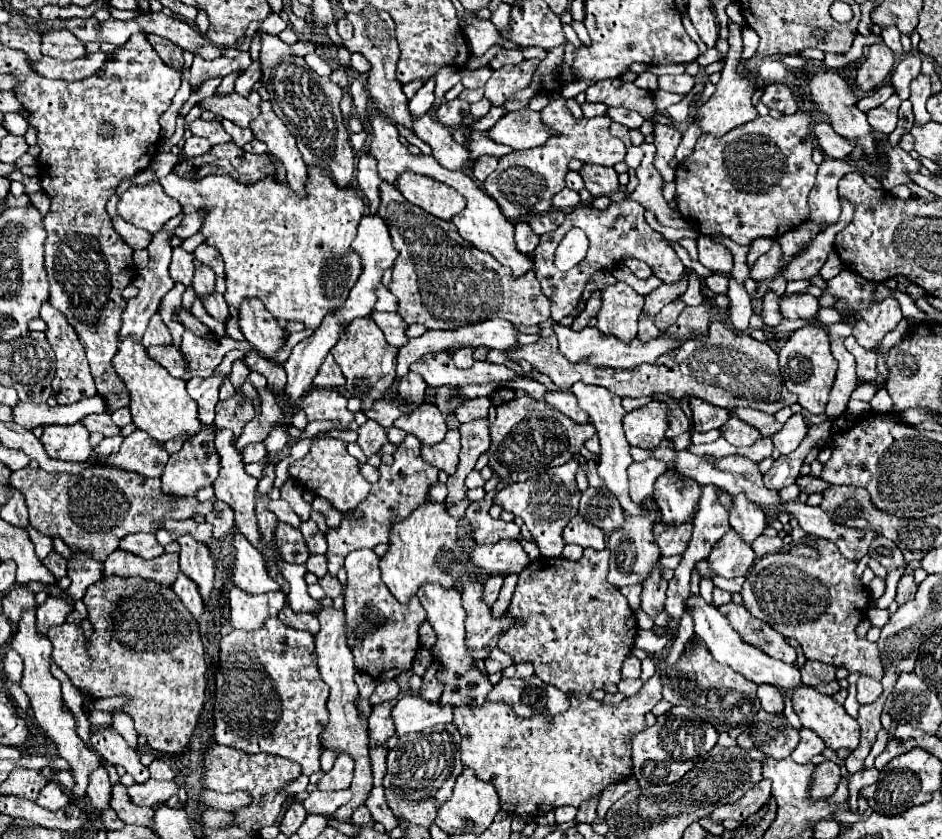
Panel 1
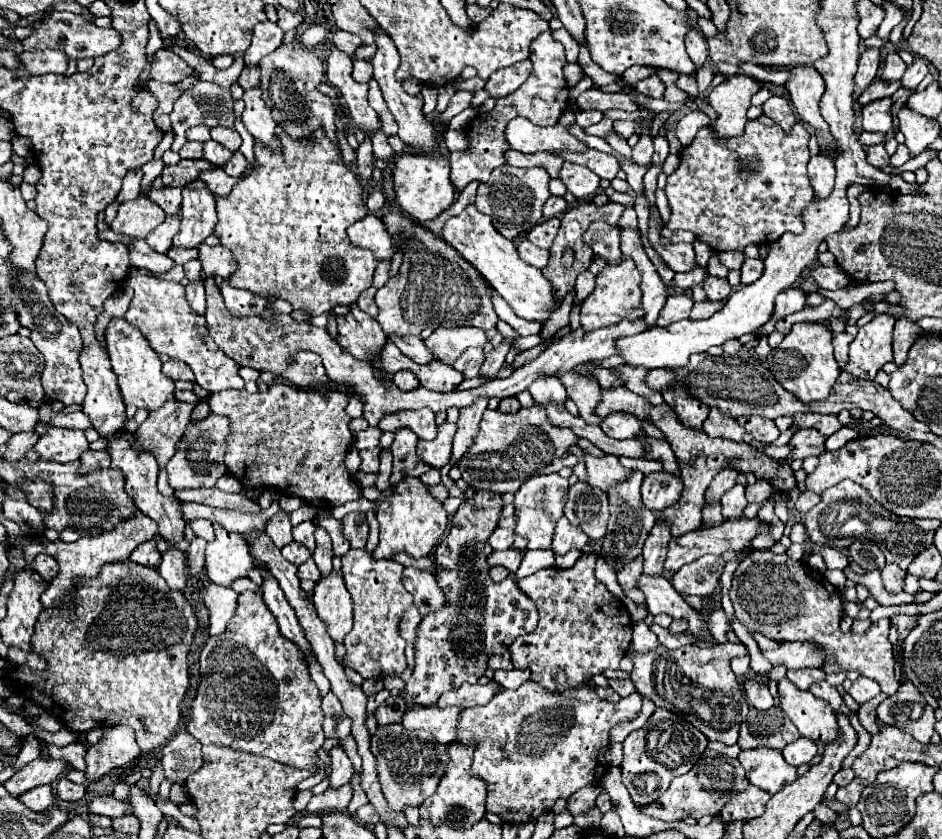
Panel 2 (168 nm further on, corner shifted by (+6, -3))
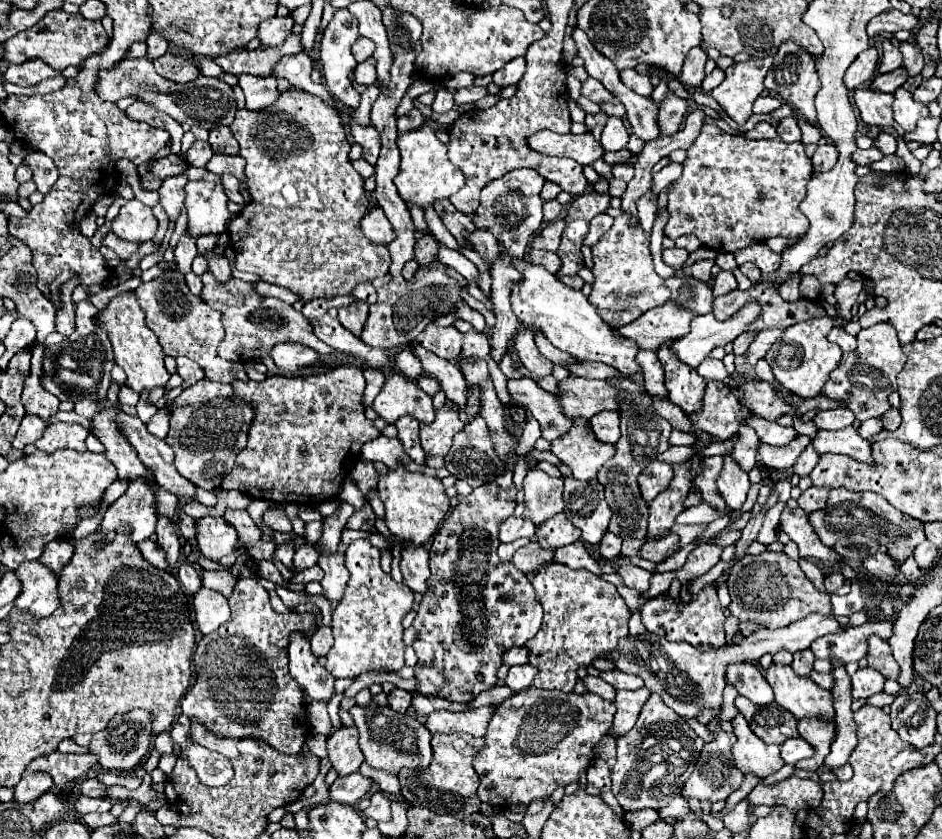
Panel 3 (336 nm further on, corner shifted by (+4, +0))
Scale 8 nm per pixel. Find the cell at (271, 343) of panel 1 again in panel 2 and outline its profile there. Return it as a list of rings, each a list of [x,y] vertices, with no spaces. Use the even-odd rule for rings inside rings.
[[[223,280],[219,288],[221,288],[221,294],[225,298],[225,306],[237,316],[249,316],[249,314],[257,316],[263,312],[265,304],[267,304],[267,300],[261,298],[259,294],[233,288],[233,286],[229,286],[227,280]]]

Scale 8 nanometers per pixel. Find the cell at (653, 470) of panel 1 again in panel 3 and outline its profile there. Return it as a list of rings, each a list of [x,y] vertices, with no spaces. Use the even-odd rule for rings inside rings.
[[[575,419],[575,427],[567,435],[553,441],[551,451],[571,467],[573,477],[587,481],[597,479],[599,469],[605,465],[611,455],[615,455],[615,445],[601,443],[595,437],[583,431],[583,419]]]

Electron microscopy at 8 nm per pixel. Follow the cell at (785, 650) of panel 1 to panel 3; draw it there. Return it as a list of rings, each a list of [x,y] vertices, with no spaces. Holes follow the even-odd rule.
[[[867,621],[861,627],[851,627],[845,633],[839,635],[823,635],[811,643],[811,651],[815,653],[817,659],[827,659],[827,661],[841,661],[843,665],[853,663],[863,659],[867,653],[867,635],[877,633],[883,635],[883,639],[891,637],[893,623],[891,621]]]

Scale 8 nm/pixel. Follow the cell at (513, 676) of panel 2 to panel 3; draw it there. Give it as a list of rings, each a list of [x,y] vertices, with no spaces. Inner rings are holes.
[[[519,665],[519,667],[511,667],[505,679],[505,685],[511,687],[513,691],[521,691],[525,687],[529,687],[533,683],[533,677],[537,675],[535,667],[531,665]]]

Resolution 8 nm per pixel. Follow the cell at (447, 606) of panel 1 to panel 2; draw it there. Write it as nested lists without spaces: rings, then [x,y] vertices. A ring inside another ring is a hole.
[[[413,566],[403,570],[403,586],[413,594],[415,606],[421,614],[441,610],[445,606],[445,596],[435,582],[435,576],[427,570],[417,570]]]

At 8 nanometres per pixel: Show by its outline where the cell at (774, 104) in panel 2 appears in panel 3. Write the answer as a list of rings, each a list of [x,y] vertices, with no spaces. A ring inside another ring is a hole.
[[[785,117],[785,119],[781,119],[779,125],[777,125],[777,135],[779,135],[785,143],[801,141],[801,131],[799,131],[797,119],[795,119],[795,117]]]

